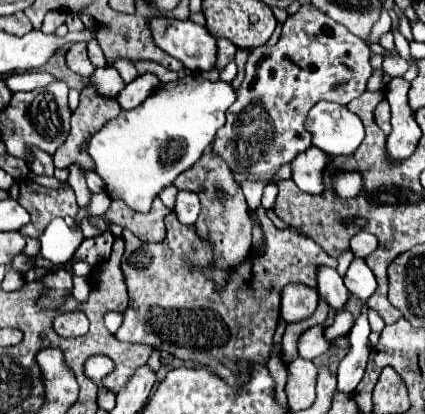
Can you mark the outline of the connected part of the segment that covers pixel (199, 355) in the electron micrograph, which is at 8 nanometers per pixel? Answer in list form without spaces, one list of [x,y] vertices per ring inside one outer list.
[[[258,209],[258,219],[266,235],[266,249],[260,257],[250,255],[242,265],[238,265],[230,277],[224,291],[218,291],[214,283],[202,275],[202,271],[188,267],[188,261],[200,267],[212,267],[212,249],[196,235],[192,225],[182,225],[174,213],[166,217],[166,237],[160,243],[144,243],[128,229],[122,231],[126,241],[126,251],[122,255],[122,271],[126,277],[130,307],[124,313],[124,323],[116,333],[118,341],[124,343],[144,343],[158,347],[160,351],[170,351],[182,361],[198,361],[216,371],[228,385],[242,385],[248,379],[248,369],[252,363],[266,363],[272,349],[272,335],[278,325],[280,293],[288,283],[306,283],[316,287],[316,269],[320,265],[336,267],[338,261],[324,253],[324,249],[312,241],[312,237],[302,235],[296,227],[278,229],[266,215],[266,209]]]

